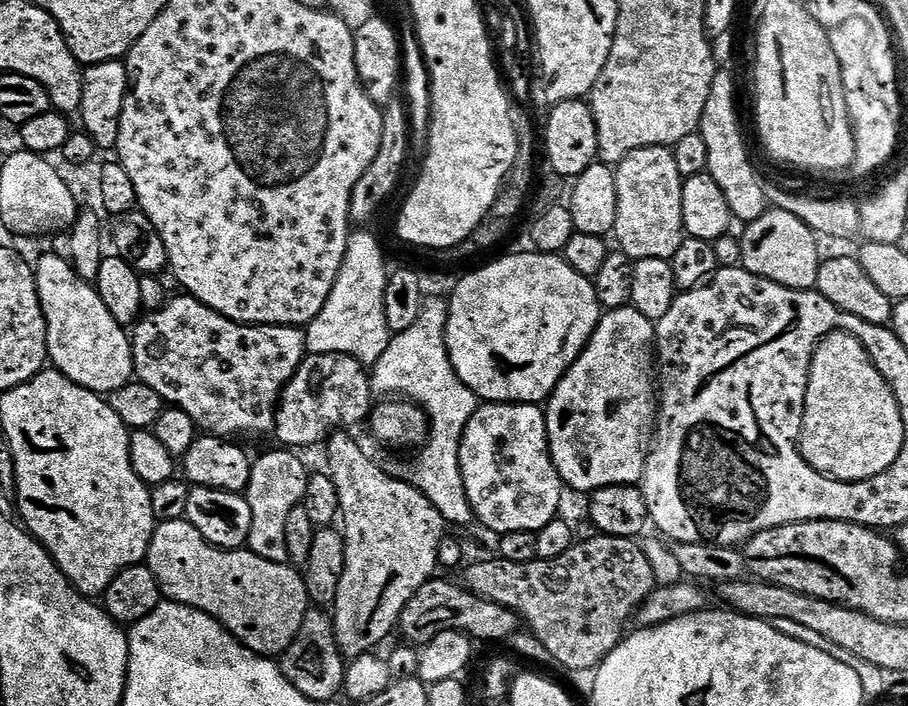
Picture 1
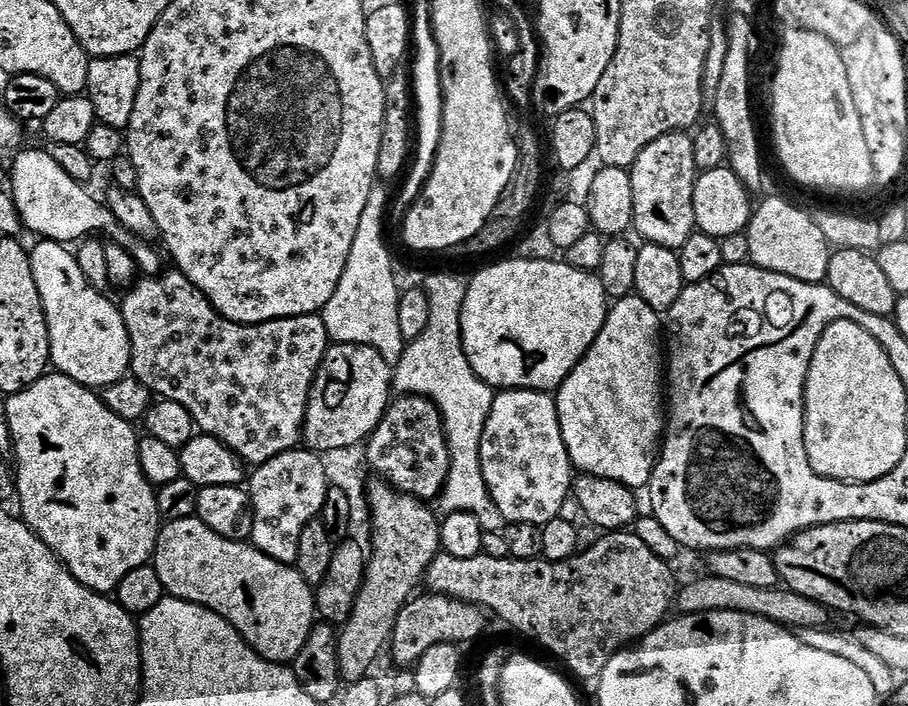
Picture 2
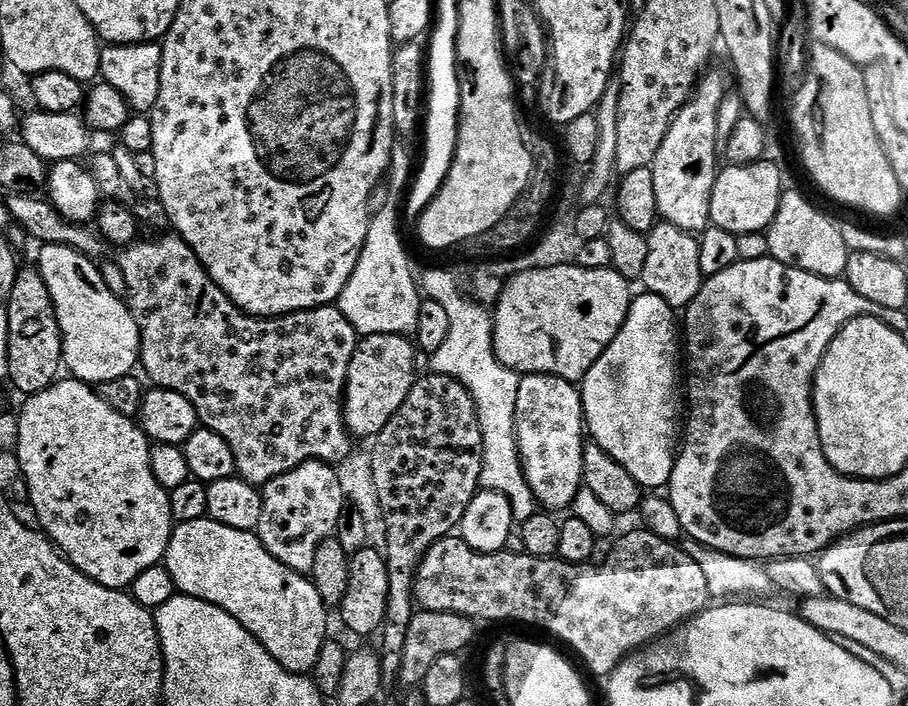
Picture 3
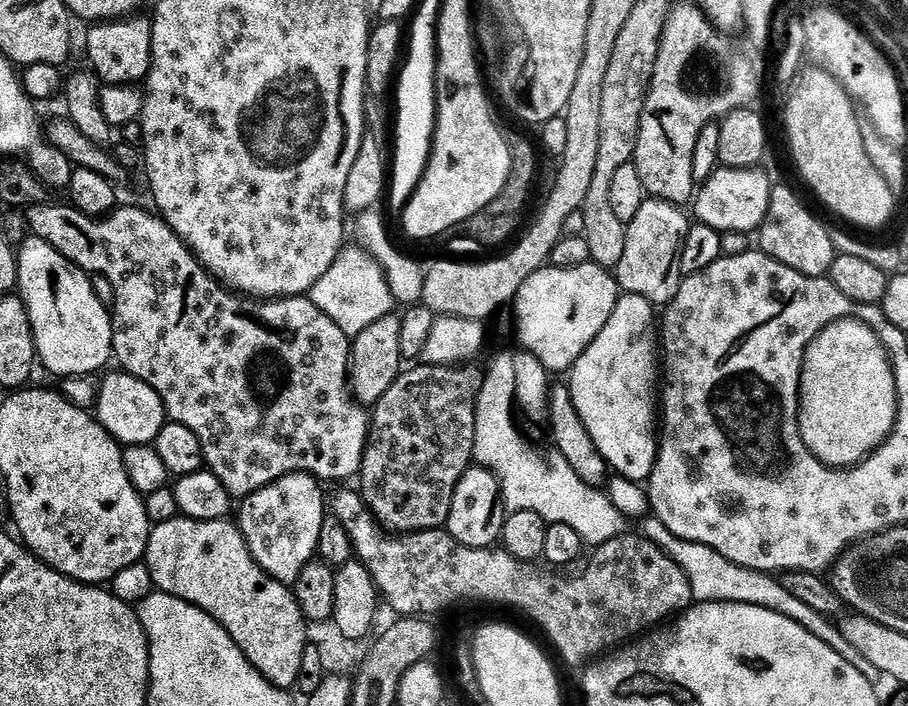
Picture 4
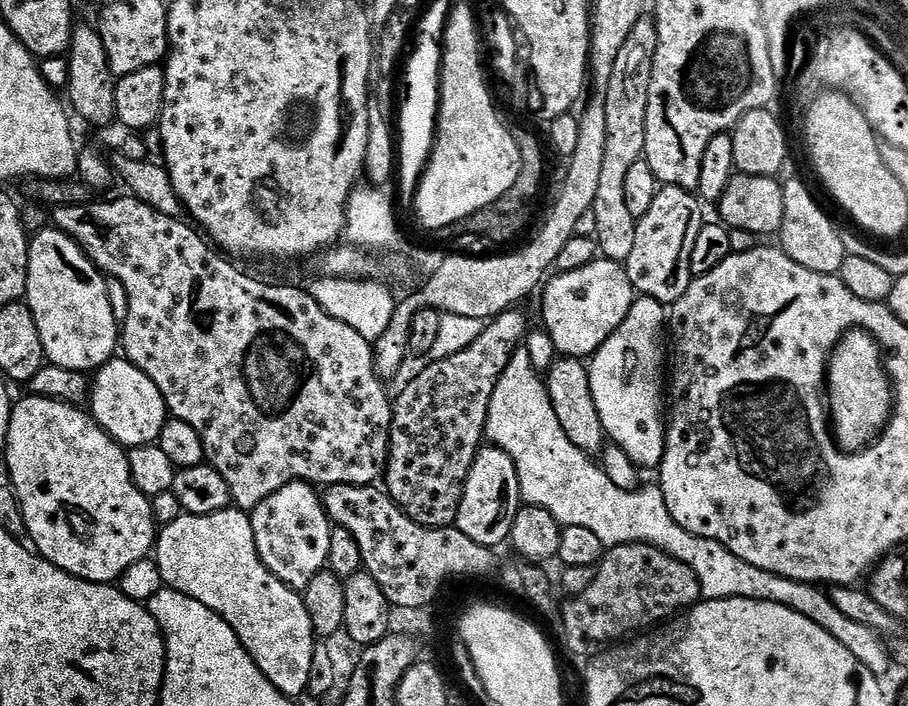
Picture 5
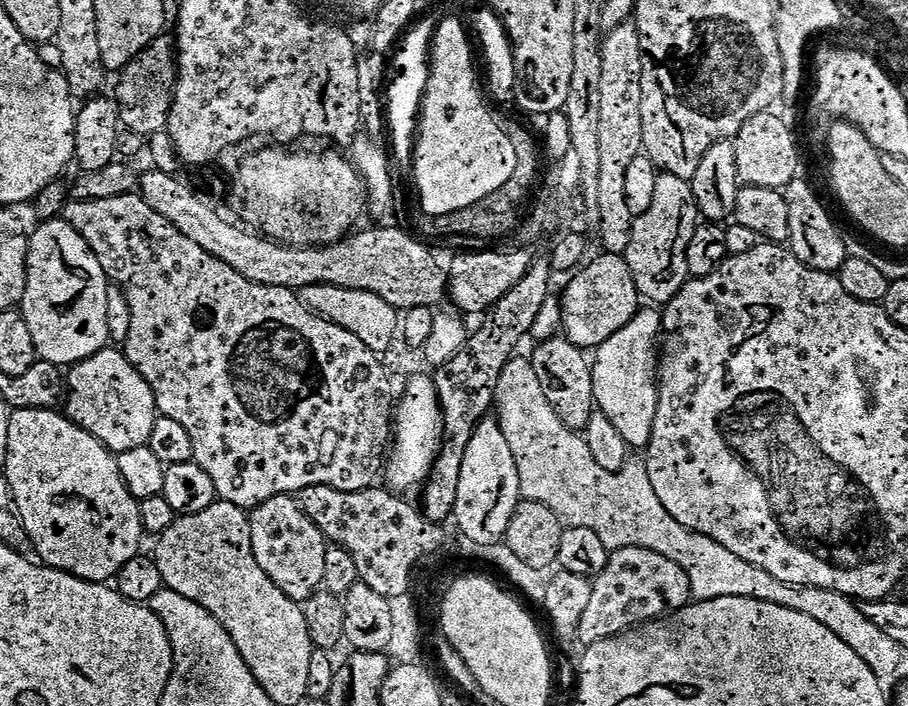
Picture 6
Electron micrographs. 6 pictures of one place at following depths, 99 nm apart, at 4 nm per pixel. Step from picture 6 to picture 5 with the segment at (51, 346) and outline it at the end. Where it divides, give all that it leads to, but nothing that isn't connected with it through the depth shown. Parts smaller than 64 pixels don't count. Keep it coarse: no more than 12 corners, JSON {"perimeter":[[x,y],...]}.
{"perimeter":[[55,227],[33,235],[26,307],[43,355],[87,373],[118,352],[105,277]]}

